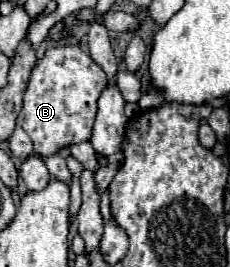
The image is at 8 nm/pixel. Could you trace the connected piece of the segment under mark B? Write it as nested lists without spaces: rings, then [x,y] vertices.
[[[56,45],[48,49],[32,69],[24,105],[18,115],[18,127],[28,133],[34,151],[52,155],[64,145],[88,141],[96,117],[96,99],[106,85],[108,79],[102,67],[98,67],[78,45]]]

